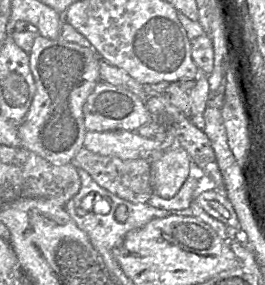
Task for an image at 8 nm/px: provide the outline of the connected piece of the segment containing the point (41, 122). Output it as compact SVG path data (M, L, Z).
M36 35L29 53L29 66L36 91L28 113L18 129L21 147L55 165L71 163L83 147L85 134L83 105L100 79L100 56L93 48L63 39Z

